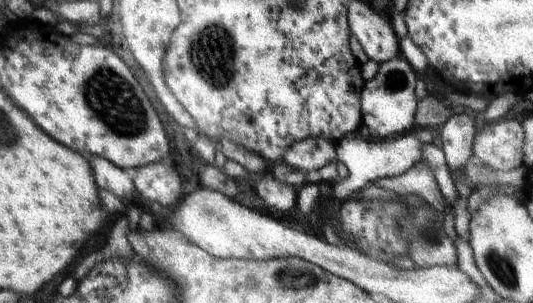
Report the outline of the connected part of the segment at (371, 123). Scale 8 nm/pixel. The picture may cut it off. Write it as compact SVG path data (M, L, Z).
M399 54L398 57L380 64L378 73L370 81L365 81L361 94L361 113L363 125L370 130L370 135L387 139L412 129L419 101L415 95L416 80L416 71Z

